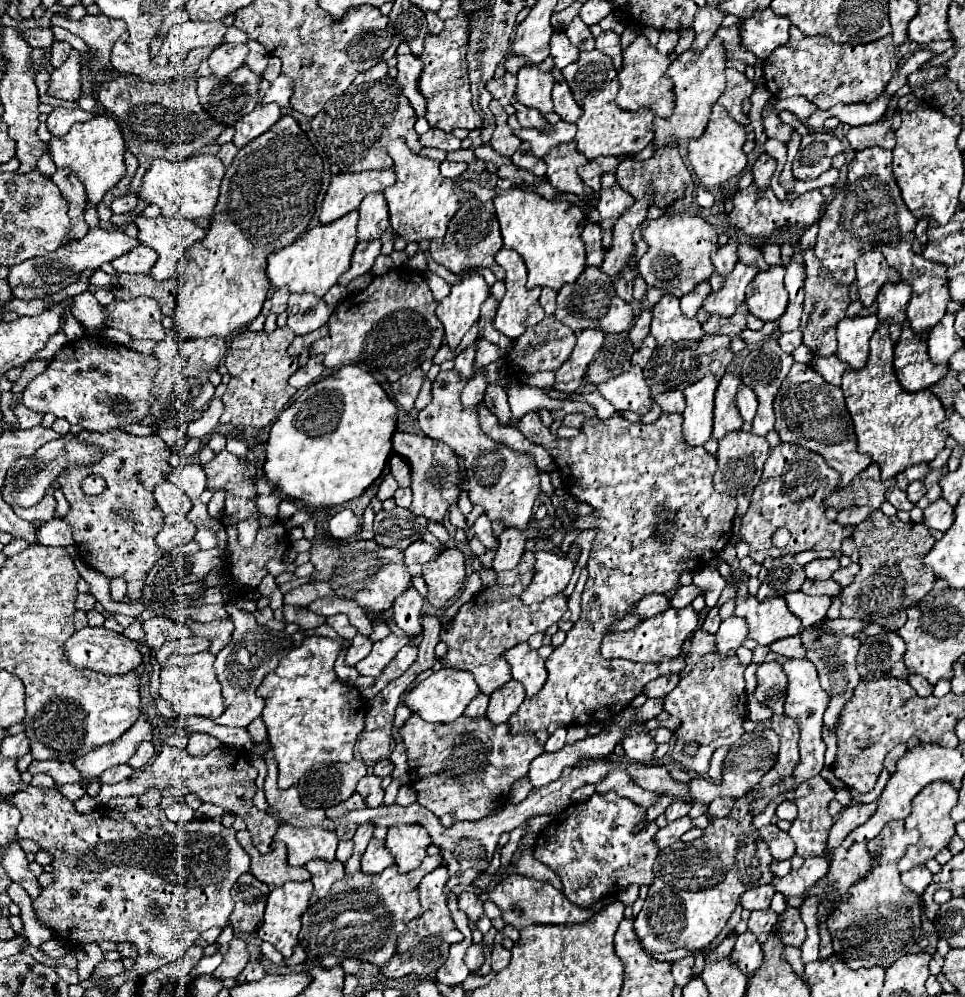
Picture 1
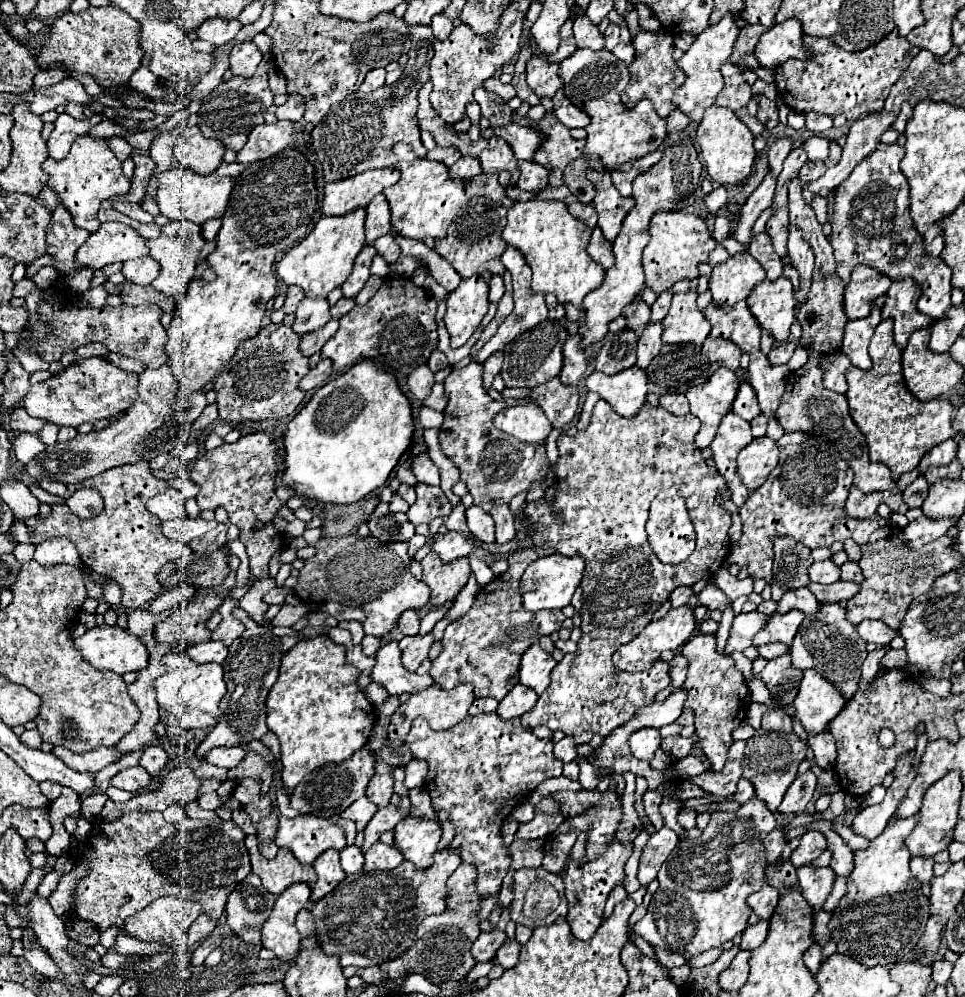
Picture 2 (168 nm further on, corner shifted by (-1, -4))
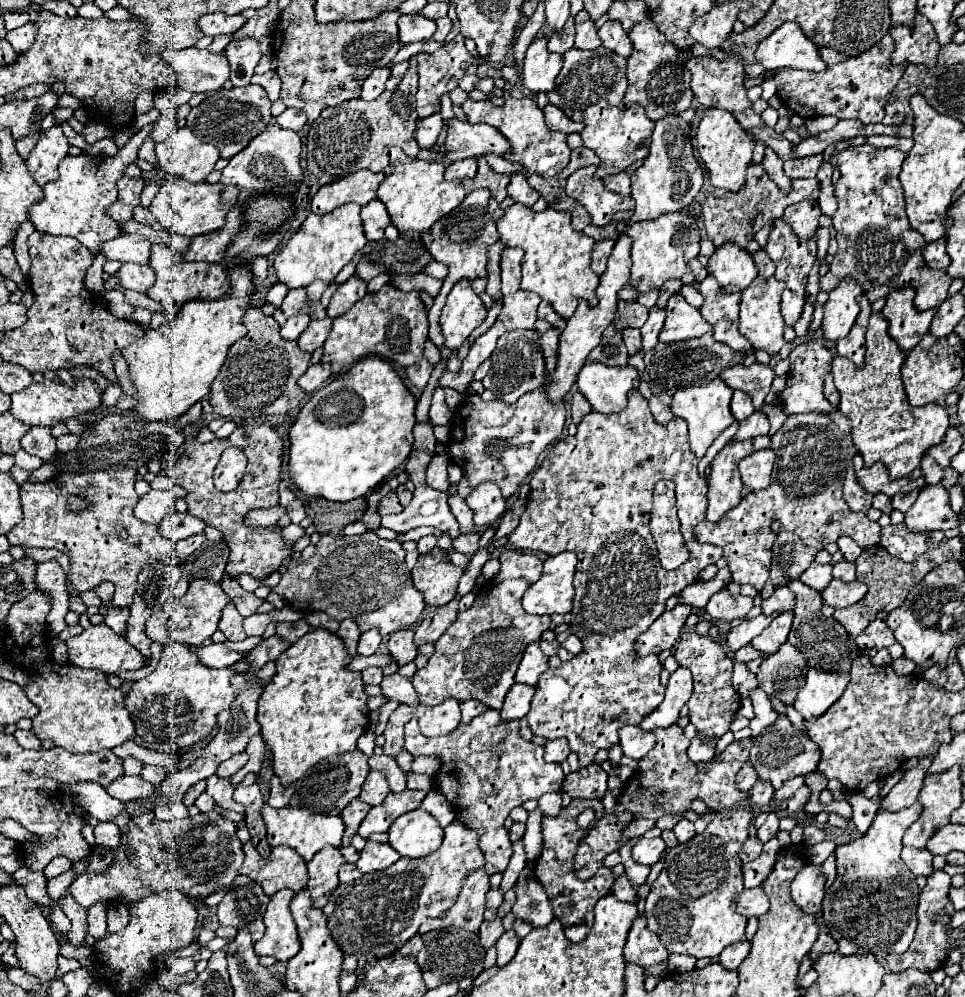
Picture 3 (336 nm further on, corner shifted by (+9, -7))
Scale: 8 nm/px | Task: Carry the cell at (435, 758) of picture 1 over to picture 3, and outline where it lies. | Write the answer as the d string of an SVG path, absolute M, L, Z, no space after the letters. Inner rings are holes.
M487 709L467 725L459 725L443 737L425 737L419 731L417 719L405 725L405 749L413 755L433 755L443 761L435 781L447 801L459 809L459 821L479 831L481 849L485 853L485 869L489 875L505 871L513 855L505 819L513 807L527 799L539 799L543 793L559 791L565 779L561 765L543 759L543 747L525 741L519 735L519 721L503 721L499 711Z

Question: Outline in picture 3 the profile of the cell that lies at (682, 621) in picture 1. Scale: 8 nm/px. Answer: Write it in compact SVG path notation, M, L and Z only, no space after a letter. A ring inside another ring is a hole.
M679 603L675 609L665 611L635 643L635 653L645 657L649 653L661 653L663 649L673 649L677 643L685 619L691 615L691 605Z

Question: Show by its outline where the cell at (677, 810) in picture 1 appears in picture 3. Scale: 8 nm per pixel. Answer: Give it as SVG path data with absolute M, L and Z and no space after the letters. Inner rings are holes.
M681 819L681 821L673 827L673 833L675 833L675 837L677 837L679 843L687 843L687 841L695 835L695 827L693 827L691 821Z

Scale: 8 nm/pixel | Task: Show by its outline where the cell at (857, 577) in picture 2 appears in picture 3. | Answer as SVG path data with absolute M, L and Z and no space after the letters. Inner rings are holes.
M841 559L839 563L833 565L833 577L841 579L841 581L855 581L855 563Z

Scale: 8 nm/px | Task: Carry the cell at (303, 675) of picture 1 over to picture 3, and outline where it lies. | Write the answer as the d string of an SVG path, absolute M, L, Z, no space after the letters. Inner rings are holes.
M317 627L305 633L275 661L277 673L259 697L257 721L261 725L261 735L273 753L273 771L283 785L291 785L293 781L301 779L309 767L313 767L315 763L319 763L329 755L353 751L357 747L359 735L365 733L369 725L369 709L367 709L369 695L363 689L361 673L347 669L349 661L351 657L347 655L341 637L327 631L325 627Z

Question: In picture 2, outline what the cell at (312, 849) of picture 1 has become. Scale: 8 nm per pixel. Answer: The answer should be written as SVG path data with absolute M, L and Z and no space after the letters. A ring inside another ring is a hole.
M303 814L279 820L275 844L279 848L289 848L299 862L313 864L313 860L325 850L343 850L347 842L343 830L333 822Z

